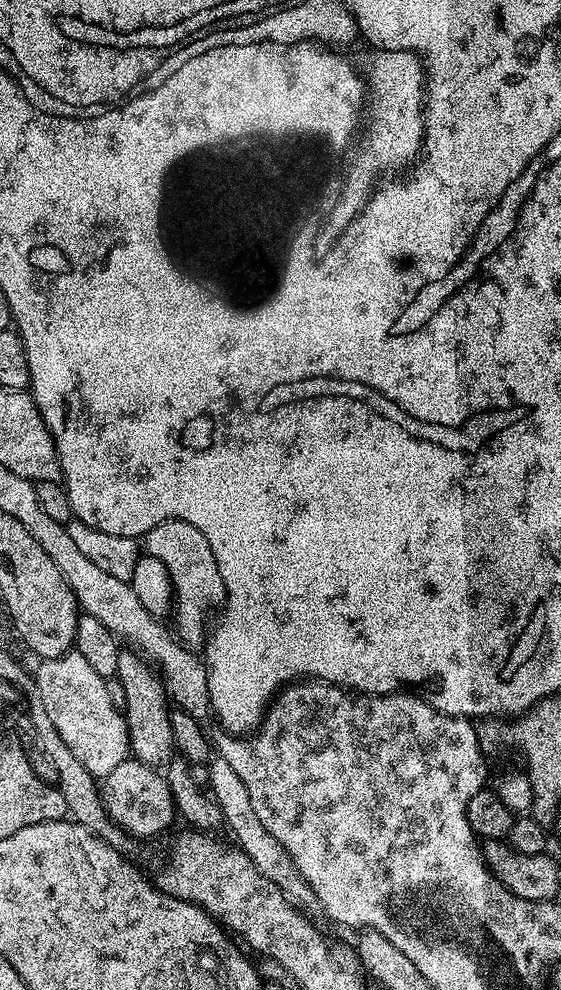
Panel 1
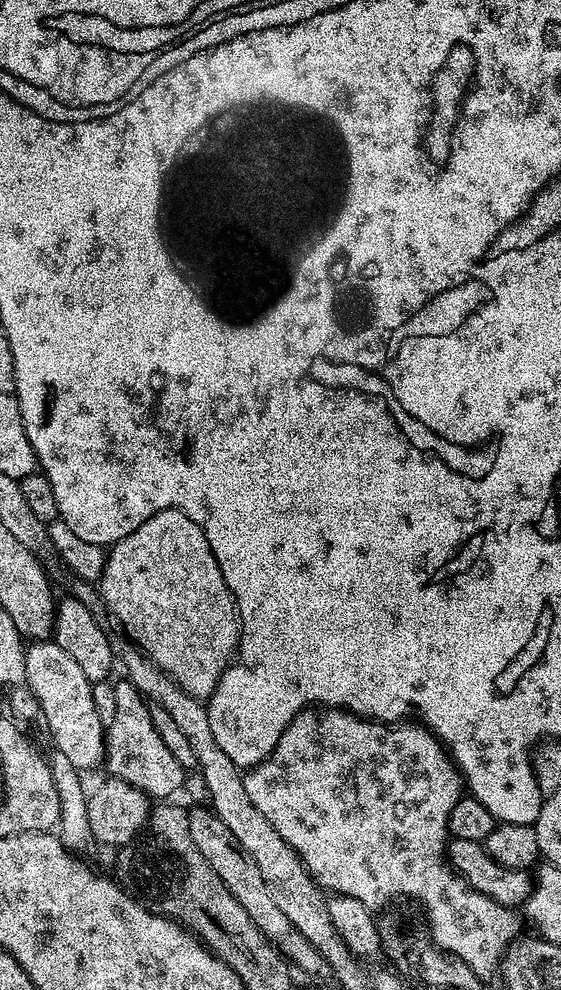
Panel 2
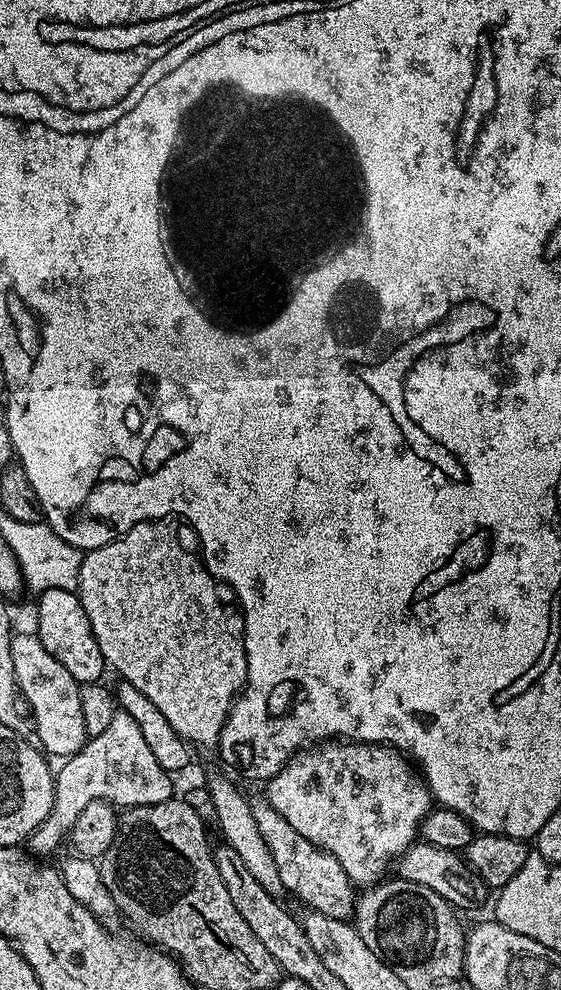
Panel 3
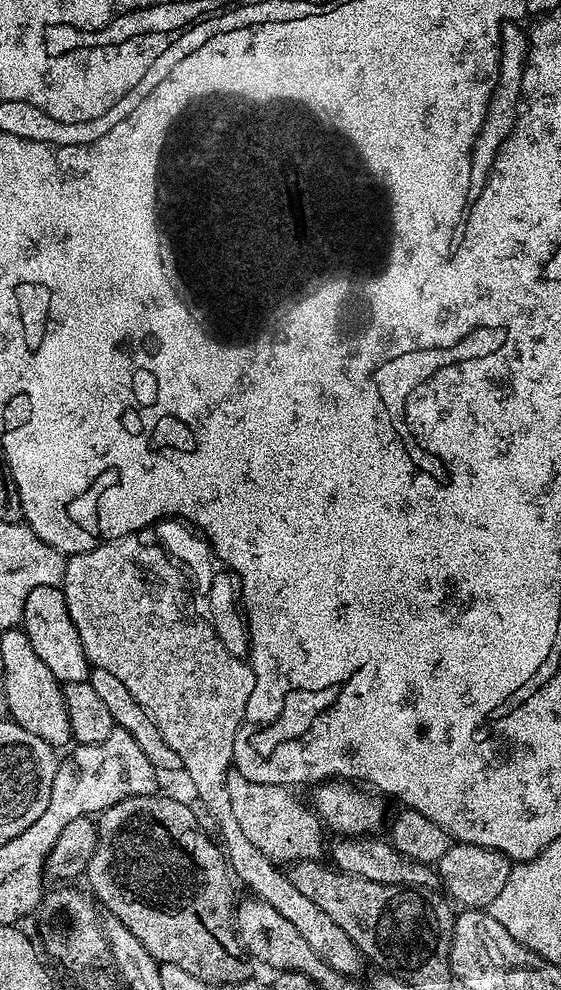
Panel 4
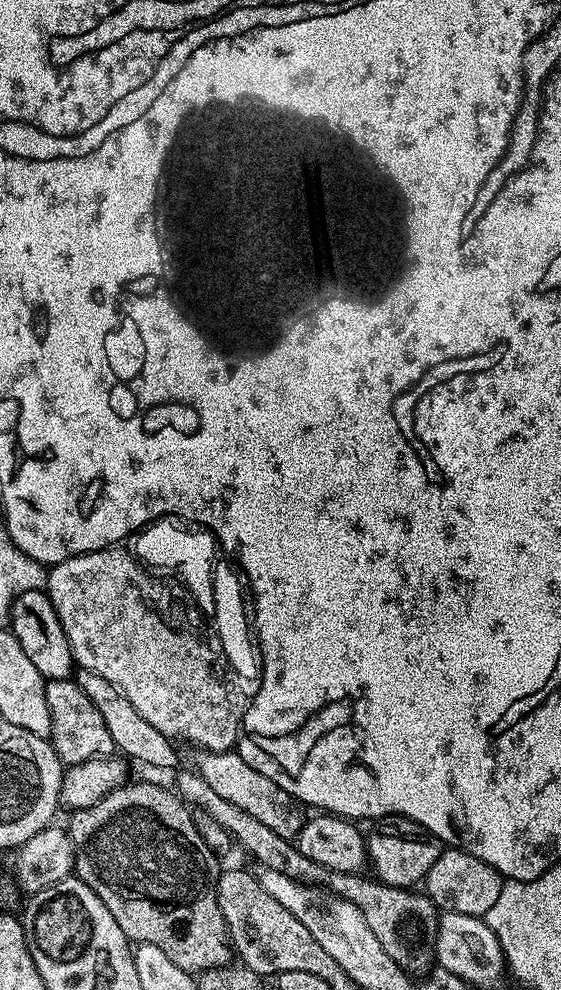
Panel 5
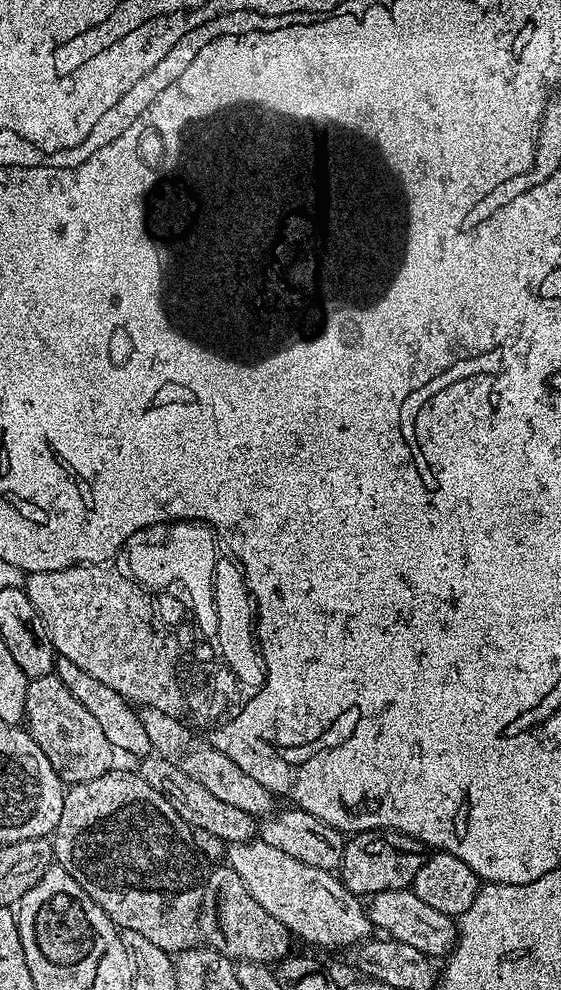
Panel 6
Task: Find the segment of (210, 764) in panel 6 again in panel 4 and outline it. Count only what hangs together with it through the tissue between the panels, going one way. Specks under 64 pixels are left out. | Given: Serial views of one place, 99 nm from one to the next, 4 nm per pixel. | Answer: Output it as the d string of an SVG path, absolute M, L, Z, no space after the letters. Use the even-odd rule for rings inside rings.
M232 770L228 773L228 789L230 810L234 810L234 818L242 832L273 863L288 866L298 860L317 860L323 857L322 852L326 850L325 825L311 807L308 809L298 797L291 796L288 793L291 791L285 785L250 782L250 778Z

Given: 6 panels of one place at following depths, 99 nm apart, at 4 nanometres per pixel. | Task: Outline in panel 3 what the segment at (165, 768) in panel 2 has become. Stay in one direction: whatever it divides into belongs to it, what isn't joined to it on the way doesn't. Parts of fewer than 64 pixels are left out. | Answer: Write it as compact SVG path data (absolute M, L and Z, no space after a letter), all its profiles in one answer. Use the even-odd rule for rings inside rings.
M117 710L110 726L103 734L91 737L88 743L84 745L82 750L78 750L78 754L67 757L63 761L64 764L55 773L56 793L54 794L54 802L50 814L42 822L42 826L38 826L33 830L30 837L31 851L37 857L48 856L60 843L65 843L66 835L72 831L72 823L78 818L78 814L82 814L82 810L86 810L86 806L90 806L90 802L98 802L105 800L107 804L115 806L120 810L137 808L138 806L154 806L154 802L166 802L173 799L172 792L173 777L162 766L158 766L158 758L154 758L154 753L150 751L150 746L146 742L146 737L142 735L142 729L138 726L138 722L134 722L134 718L130 718L130 714Z

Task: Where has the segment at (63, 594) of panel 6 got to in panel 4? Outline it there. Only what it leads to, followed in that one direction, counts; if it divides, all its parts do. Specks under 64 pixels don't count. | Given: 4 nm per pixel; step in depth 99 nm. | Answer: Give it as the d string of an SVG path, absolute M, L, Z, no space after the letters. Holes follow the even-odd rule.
M127 536L110 546L98 545L89 552L69 555L64 566L62 587L70 618L78 630L78 638L82 638L82 648L86 650L89 665L110 670L110 674L114 674L118 682L123 682L126 690L134 694L138 706L142 706L142 710L154 718L154 726L162 730L162 738L166 738L166 742L170 742L170 746L178 753L181 769L185 773L188 771L188 780L196 791L195 799L202 801L206 810L218 818L222 851L231 875L252 891L249 893L274 906L282 918L294 922L302 938L314 946L316 953L331 968L345 974L356 974L362 963L356 943L348 937L346 930L342 930L342 926L338 926L338 922L334 922L334 918L330 918L330 914L326 914L326 910L314 906L306 894L294 890L294 882L290 882L287 871L277 867L266 854L258 850L258 846L254 846L235 820L234 810L230 810L228 773L234 764L234 738L245 724L245 705L256 681L244 665L237 664L236 660L228 656L209 628L190 614L187 596L184 595L176 569L156 548L145 547Z

